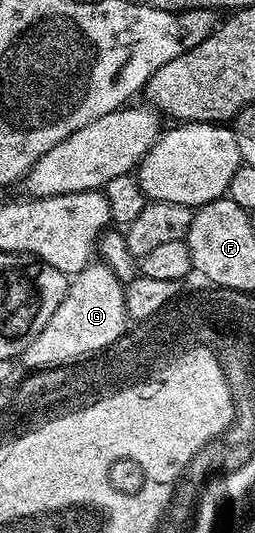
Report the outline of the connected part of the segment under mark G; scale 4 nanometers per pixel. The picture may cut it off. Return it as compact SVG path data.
M93 262L72 277L63 302L59 302L59 310L51 314L51 322L47 322L39 338L21 352L19 360L29 370L73 366L81 352L88 357L100 354L126 331L125 285L112 269L101 262Z

